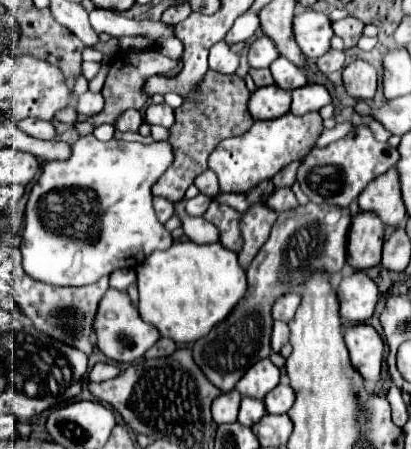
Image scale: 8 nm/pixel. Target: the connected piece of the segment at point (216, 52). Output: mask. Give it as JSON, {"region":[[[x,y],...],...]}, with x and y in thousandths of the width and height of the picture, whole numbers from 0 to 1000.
{"region":[[[530,91],[511,109],[511,154],[530,163],[569,163],[579,149],[579,122],[560,114],[550,91]]]}

